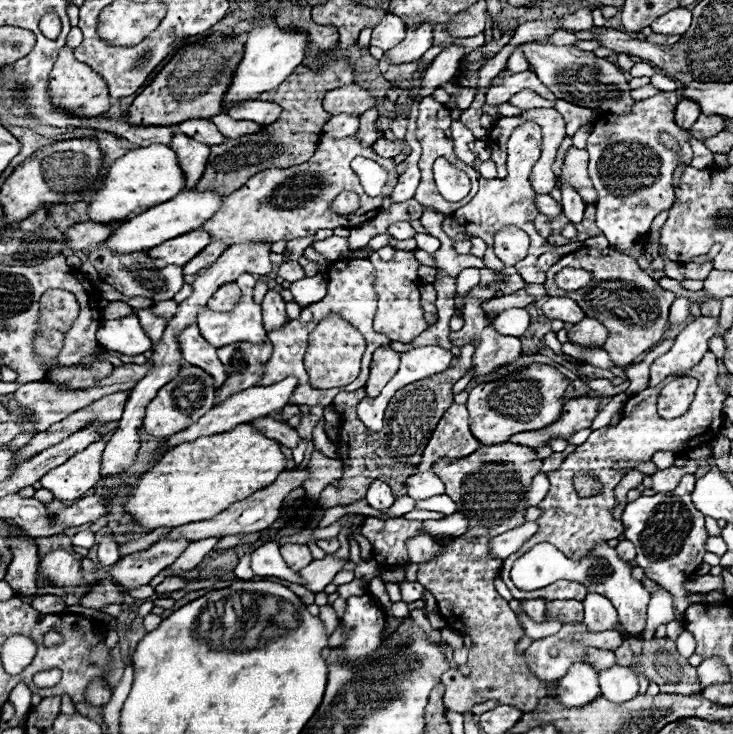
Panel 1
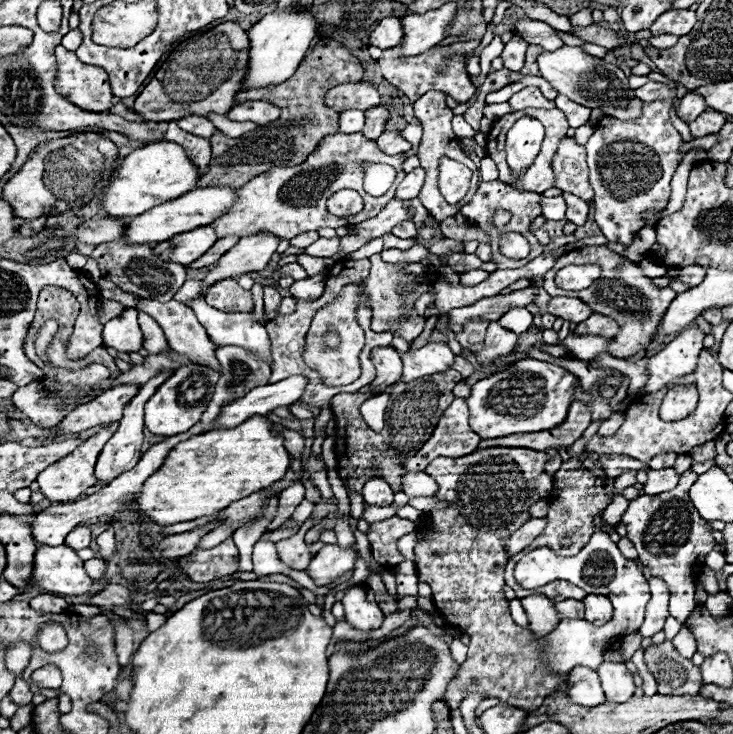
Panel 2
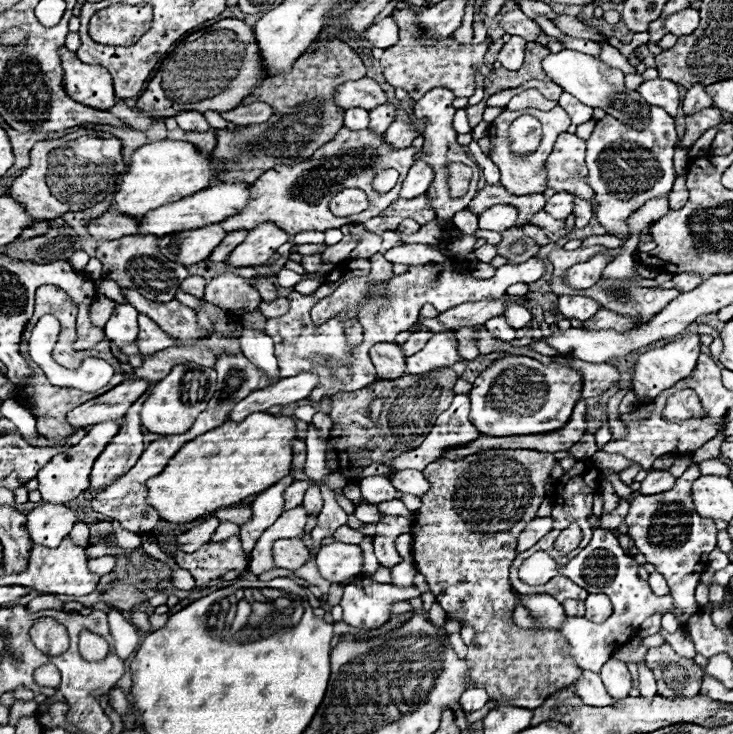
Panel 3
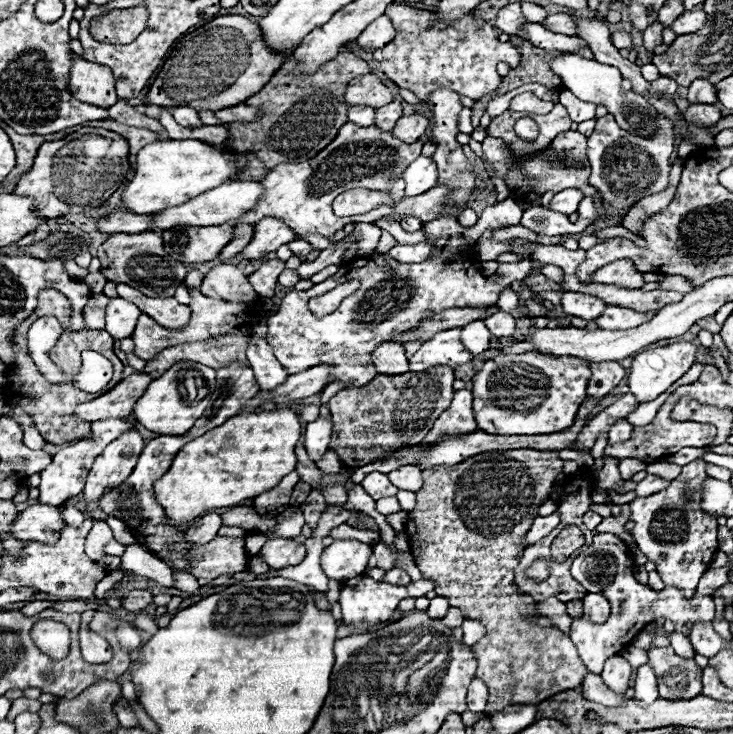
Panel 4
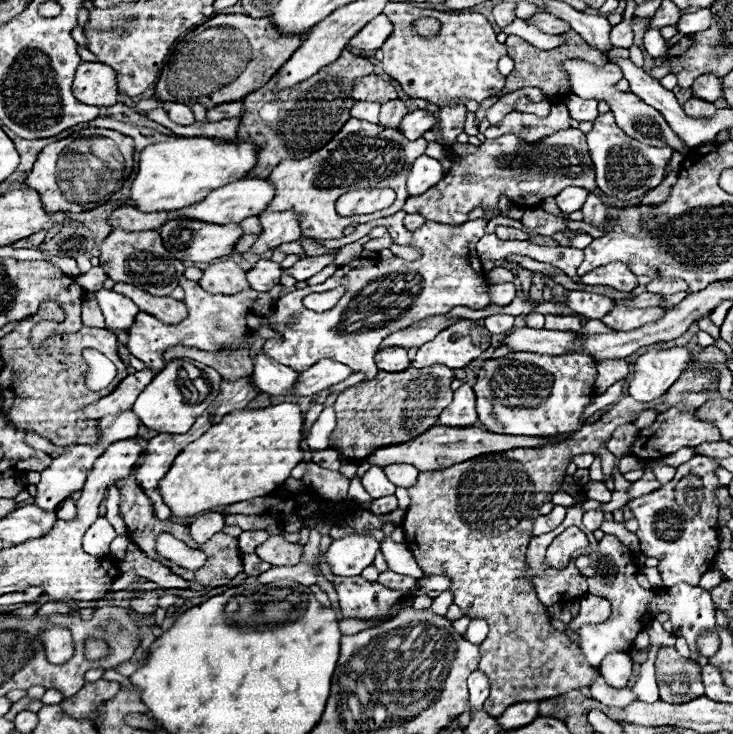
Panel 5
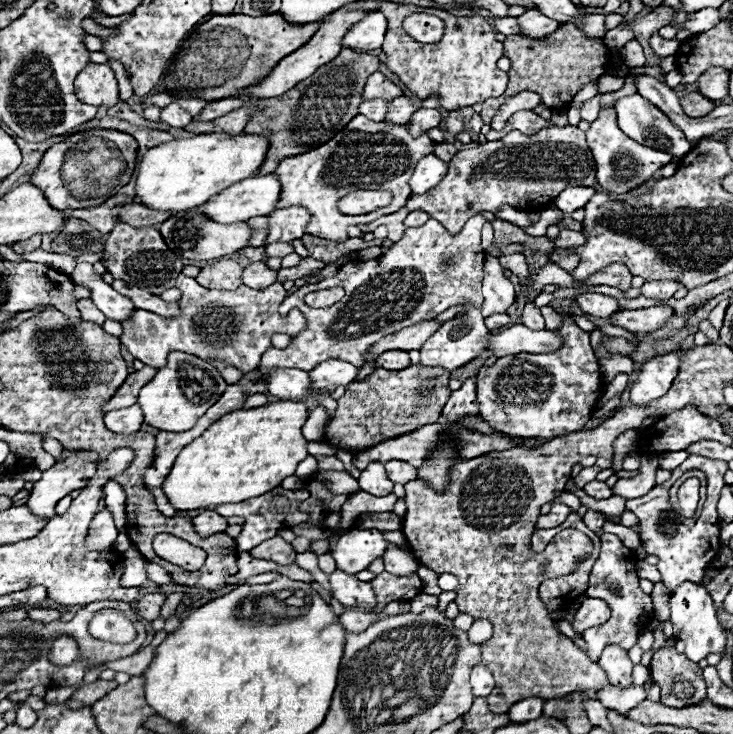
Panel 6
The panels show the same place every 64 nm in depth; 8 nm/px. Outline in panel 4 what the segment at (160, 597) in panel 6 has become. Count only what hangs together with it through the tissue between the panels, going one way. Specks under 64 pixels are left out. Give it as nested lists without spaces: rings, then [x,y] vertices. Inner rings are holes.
[[[132,590],[120,600],[122,600],[122,608],[130,612],[138,612],[144,610],[148,604],[152,604],[152,594],[148,590]]]

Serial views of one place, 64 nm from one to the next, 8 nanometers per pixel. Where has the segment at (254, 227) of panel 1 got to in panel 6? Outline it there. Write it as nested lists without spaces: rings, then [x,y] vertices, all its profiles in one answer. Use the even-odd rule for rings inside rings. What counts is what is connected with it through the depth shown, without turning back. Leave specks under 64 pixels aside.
[[[364,116],[352,118],[340,134],[336,134],[330,142],[326,142],[320,148],[314,148],[306,154],[284,158],[278,168],[276,176],[282,186],[278,208],[288,206],[302,206],[310,212],[310,222],[306,226],[306,234],[332,240],[332,242],[344,242],[348,240],[348,226],[368,224],[372,220],[378,220],[380,216],[392,214],[406,206],[408,198],[412,196],[412,190],[408,186],[408,180],[412,176],[412,170],[420,156],[426,156],[432,152],[436,142],[432,142],[426,134],[412,138],[406,126],[392,126],[390,122],[372,122]],[[354,190],[390,190],[394,194],[392,204],[386,208],[378,208],[368,214],[360,216],[346,216],[338,210],[338,200]]]

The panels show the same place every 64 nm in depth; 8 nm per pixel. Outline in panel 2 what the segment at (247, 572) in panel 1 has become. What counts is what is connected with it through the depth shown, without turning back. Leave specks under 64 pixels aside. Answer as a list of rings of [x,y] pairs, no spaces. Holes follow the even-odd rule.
[[[270,500],[270,504],[266,506],[266,512],[264,512],[264,518],[256,520],[252,528],[240,528],[232,534],[234,542],[239,550],[239,568],[238,572],[250,572],[252,571],[252,551],[254,545],[261,538],[262,534],[266,532],[268,524],[272,522],[274,514],[278,510],[278,502],[276,500]]]

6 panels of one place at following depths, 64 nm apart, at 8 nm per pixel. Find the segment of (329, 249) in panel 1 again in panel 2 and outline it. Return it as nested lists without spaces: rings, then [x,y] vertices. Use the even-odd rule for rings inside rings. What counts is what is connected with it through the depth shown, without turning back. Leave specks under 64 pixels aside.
[[[318,238],[314,244],[310,244],[306,250],[306,254],[310,256],[318,256],[318,258],[332,258],[332,260],[340,260],[342,252],[340,252],[340,238]]]

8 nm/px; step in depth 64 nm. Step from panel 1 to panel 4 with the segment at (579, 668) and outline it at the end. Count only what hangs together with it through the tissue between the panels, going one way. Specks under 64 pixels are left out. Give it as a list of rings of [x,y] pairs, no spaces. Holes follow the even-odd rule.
[[[592,672],[586,674],[586,678],[580,686],[580,692],[586,700],[602,704],[602,706],[620,706],[620,702],[626,700],[624,694],[612,694],[612,690],[608,690],[608,686],[604,686],[602,678]]]

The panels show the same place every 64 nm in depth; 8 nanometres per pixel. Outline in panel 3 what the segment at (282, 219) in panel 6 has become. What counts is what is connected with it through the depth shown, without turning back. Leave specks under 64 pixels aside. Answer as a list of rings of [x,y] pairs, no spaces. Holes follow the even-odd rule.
[[[260,224],[248,232],[242,244],[226,258],[228,268],[246,268],[246,266],[264,266],[270,256],[288,242],[290,236],[272,224]]]

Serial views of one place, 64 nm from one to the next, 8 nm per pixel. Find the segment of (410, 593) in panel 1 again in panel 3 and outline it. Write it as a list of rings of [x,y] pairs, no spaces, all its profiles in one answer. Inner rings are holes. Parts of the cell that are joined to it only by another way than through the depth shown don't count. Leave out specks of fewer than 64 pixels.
[[[400,562],[396,566],[392,566],[392,580],[396,586],[400,588],[408,588],[408,586],[414,586],[414,562]]]

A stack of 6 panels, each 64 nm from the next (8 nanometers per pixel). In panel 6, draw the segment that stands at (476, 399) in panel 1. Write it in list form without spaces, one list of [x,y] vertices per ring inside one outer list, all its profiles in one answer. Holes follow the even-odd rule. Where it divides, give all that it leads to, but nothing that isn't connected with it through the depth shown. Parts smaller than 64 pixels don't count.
[[[570,314],[562,316],[566,322],[558,332],[564,334],[564,344],[558,352],[502,356],[492,366],[480,368],[476,376],[476,394],[480,418],[486,420],[490,428],[518,438],[552,440],[582,430],[590,420],[606,386],[588,332],[580,330]]]

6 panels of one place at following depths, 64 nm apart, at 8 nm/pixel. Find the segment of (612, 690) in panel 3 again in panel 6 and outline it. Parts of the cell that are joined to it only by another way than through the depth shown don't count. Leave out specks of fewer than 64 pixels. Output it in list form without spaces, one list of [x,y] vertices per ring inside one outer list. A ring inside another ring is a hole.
[[[608,646],[600,660],[598,660],[600,668],[606,672],[608,676],[608,682],[612,686],[618,686],[618,688],[628,688],[632,686],[632,662],[626,654],[626,650],[618,648],[618,646]]]

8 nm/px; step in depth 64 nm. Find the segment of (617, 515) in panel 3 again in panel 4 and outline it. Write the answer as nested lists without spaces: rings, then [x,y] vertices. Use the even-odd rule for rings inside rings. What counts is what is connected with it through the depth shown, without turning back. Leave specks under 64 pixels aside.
[[[624,510],[620,516],[610,516],[610,518],[602,518],[602,522],[598,524],[598,528],[596,530],[604,530],[604,532],[612,532],[612,534],[616,534],[618,538],[622,538],[628,546],[636,546],[634,544],[634,538],[632,538],[632,534],[630,532],[626,532],[624,530],[624,524],[628,522],[628,512]]]

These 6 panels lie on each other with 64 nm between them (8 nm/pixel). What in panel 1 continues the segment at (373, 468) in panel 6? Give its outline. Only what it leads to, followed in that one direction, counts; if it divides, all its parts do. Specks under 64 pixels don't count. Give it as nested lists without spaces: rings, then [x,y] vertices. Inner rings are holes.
[[[380,480],[370,484],[366,500],[376,510],[386,510],[386,508],[390,508],[394,504],[394,496],[390,492],[390,486],[386,482],[380,482]]]

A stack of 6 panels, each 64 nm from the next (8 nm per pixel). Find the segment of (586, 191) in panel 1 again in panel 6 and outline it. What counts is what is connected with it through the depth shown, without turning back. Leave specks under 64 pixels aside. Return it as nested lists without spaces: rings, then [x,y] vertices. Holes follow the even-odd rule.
[[[552,126],[548,130],[540,130],[540,134],[534,136],[524,136],[516,130],[512,130],[510,134],[506,134],[504,138],[496,140],[496,142],[486,142],[478,148],[470,148],[470,150],[462,150],[458,152],[452,160],[450,160],[450,168],[448,168],[448,176],[440,182],[440,186],[436,186],[434,190],[428,190],[428,194],[422,196],[412,196],[406,202],[406,208],[410,212],[414,210],[422,210],[426,212],[430,218],[438,220],[440,224],[444,224],[448,230],[452,232],[460,232],[462,226],[466,224],[466,220],[478,212],[494,212],[498,214],[502,204],[510,204],[518,210],[526,210],[528,208],[544,208],[548,206],[550,198],[556,198],[556,194],[560,194],[560,190],[564,190],[566,186],[594,186],[596,184],[596,166],[592,162],[592,154],[588,150],[586,144],[586,136],[580,128],[576,126]]]

